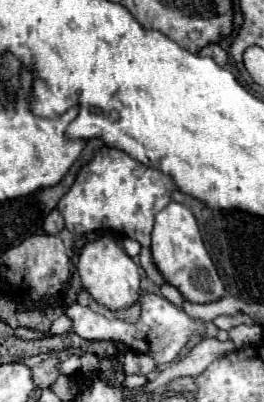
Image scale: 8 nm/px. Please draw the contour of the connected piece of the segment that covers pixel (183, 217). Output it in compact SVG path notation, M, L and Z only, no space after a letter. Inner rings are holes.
M172 201L156 215L152 229L152 259L164 281L174 285L190 303L214 303L226 295L214 263L202 243L196 219L192 211L180 203Z

